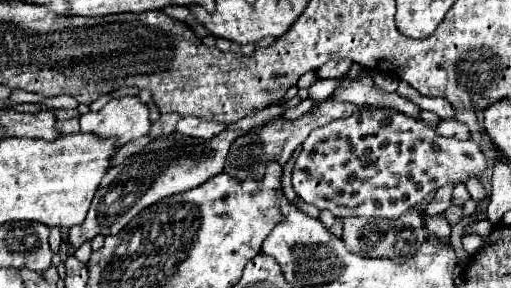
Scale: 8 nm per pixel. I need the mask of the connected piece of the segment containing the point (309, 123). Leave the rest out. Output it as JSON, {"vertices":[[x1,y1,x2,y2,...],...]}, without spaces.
{"vertices":[[330,98,330,100,322,102,322,104,316,104,310,112,306,112,304,116,300,116,296,120,286,120,286,118,272,120,262,130,246,132,246,134,238,136,232,142,230,152,228,152,228,158,226,158,224,174,230,174,232,178,238,178,238,180,246,180,250,176,256,178,256,180,260,180,270,162,278,162,280,166,286,166,288,158,294,154,294,150,298,148,298,144,302,144,314,128,324,126,324,124,336,120,336,118,348,118,348,116,352,116,356,112,366,112,366,110,392,110,392,108,384,108,384,106,354,106,350,102,336,102,336,100]]}

